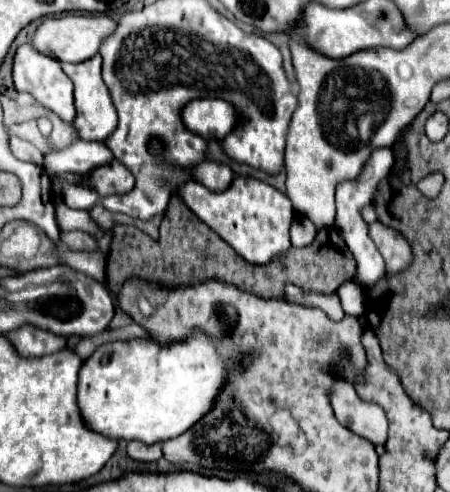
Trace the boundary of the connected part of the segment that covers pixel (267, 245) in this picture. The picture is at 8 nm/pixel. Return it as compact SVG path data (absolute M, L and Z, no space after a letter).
M239 175L221 193L209 191L197 181L187 181L177 189L177 193L181 193L181 199L203 223L221 235L221 239L225 239L249 263L269 263L291 247L289 223L295 211L289 197L255 177Z

